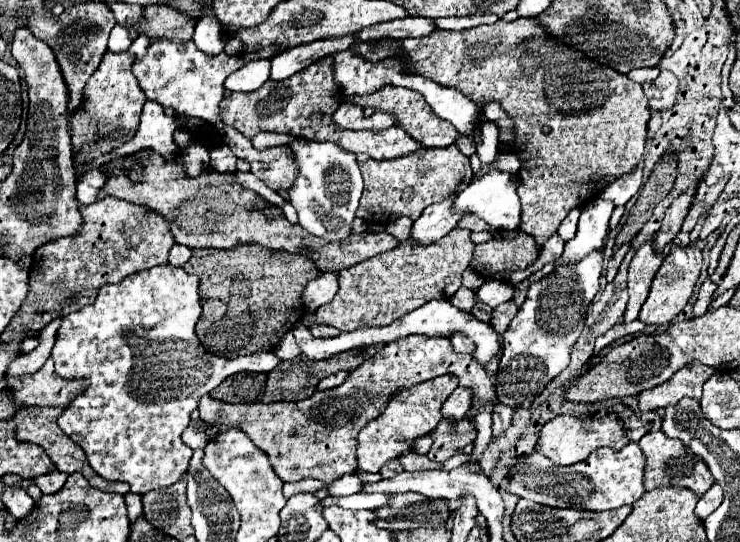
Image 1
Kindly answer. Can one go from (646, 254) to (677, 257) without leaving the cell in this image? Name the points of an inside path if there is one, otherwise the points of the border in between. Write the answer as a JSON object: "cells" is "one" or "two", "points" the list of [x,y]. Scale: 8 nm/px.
{"cells":"two","points":[[639,318],[641,307],[649,296],[653,279],[662,265],[663,259],[666,257],[665,253]]}

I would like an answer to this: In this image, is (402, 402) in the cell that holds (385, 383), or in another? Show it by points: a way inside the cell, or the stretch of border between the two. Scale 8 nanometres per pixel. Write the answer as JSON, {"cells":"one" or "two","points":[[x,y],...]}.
{"cells":"two","points":[[369,424],[385,412],[389,401],[397,393],[434,378]]}

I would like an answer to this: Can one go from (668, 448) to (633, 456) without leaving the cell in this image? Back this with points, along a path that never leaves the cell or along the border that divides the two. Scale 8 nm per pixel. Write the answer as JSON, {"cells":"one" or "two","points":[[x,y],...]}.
{"cells":"two","points":[[638,443],[639,447],[641,448],[641,451],[643,451],[646,457],[646,467],[644,472],[644,486],[646,491]]}

